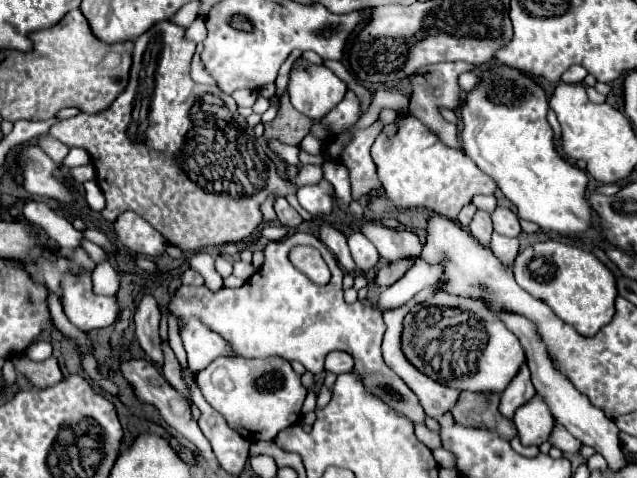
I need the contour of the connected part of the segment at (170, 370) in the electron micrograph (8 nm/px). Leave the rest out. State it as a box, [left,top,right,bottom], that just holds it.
[161,340,189,400]

